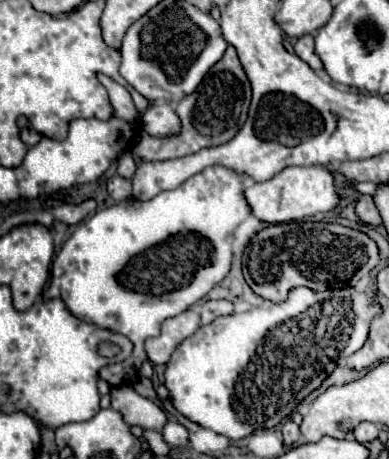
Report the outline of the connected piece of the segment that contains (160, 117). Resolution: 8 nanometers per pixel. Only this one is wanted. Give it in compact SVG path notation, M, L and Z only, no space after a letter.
M153 102L141 116L143 130L151 136L171 136L179 132L179 118L167 102Z

